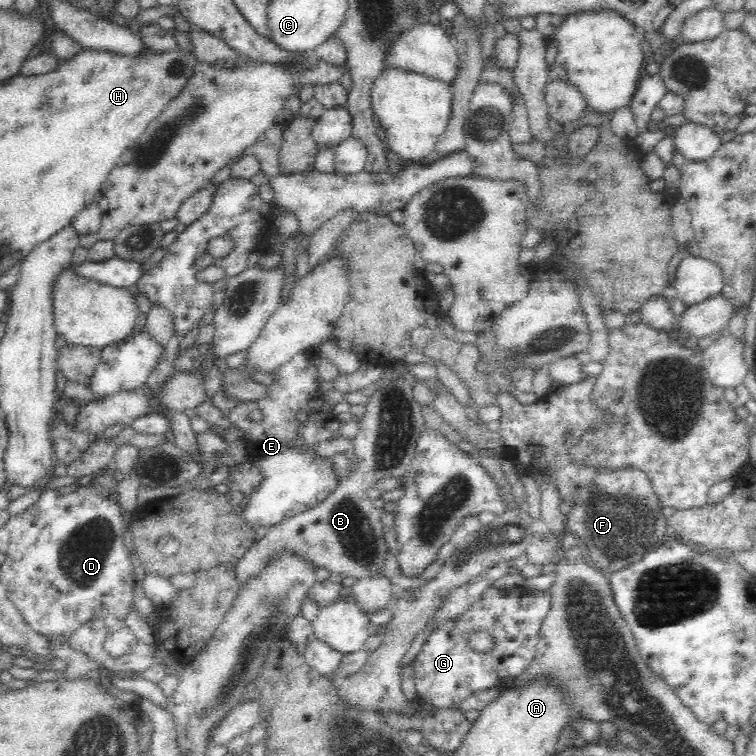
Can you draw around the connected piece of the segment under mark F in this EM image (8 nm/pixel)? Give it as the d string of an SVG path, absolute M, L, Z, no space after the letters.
M586 378L584 382L572 383L564 390L546 393L542 398L532 404L518 403L510 394L503 392L496 395L501 407L500 427L497 432L503 446L518 448L518 460L526 466L528 474L534 482L539 482L537 476L540 473L552 473L556 477L556 483L562 491L563 499L570 500L572 508L567 515L565 528L570 530L580 542L587 547L592 563L605 573L616 572L626 568L629 564L641 559L641 556L650 548L662 542L670 534L666 528L667 518L662 514L662 507L658 503L658 497L654 495L649 478L645 472L626 468L616 472L597 472L591 468L575 466L569 462L568 447L587 429L594 421L608 421L606 414L593 408L589 404L589 398L593 389L594 378Z

